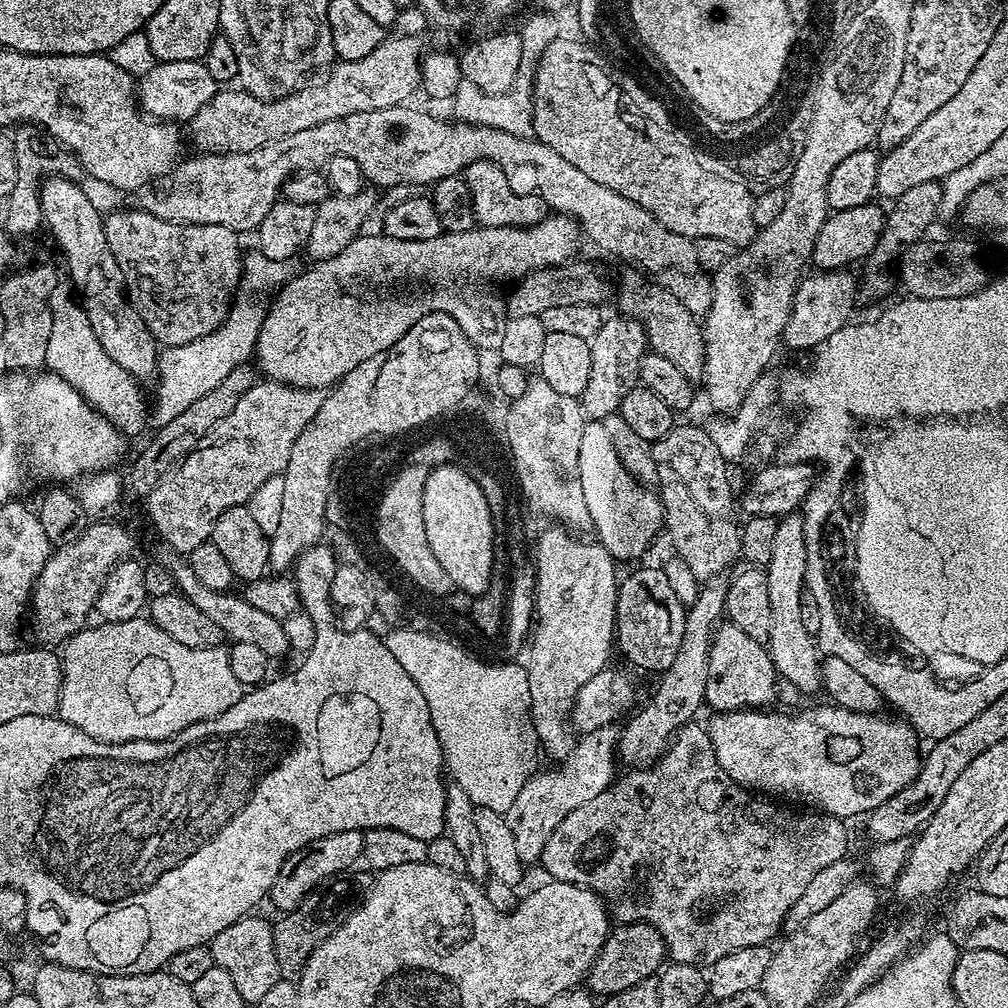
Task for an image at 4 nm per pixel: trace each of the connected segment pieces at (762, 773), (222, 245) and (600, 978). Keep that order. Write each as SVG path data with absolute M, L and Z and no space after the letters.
M823 702L816 704L813 708L804 708L801 712L768 712L772 710L720 710L715 713L716 716L709 724L706 724L708 737L712 739L712 749L726 774L737 784L744 785L749 790L760 792L777 792L780 796L793 796L796 800L801 800L801 805L811 806L821 813L827 814L833 818L849 818L848 816L860 816L872 812L886 798L892 798L898 794L913 778L918 774L920 761L922 759L922 748L916 745L918 733L911 724L903 719L887 720L884 714L869 714L866 712L851 712L848 708L842 708L839 704Z
M147 210L139 211L112 212L103 217L102 231L107 255L113 265L120 264L119 275L126 289L128 303L140 315L140 321L147 326L157 345L164 348L186 346L186 342L194 342L210 334L225 318L225 309L220 309L220 304L216 301L216 287L227 274L228 267L235 260L237 263L241 255L242 247L236 241L239 240L238 234L226 226L175 224L158 218Z
M620 924L609 931L587 972L587 991L600 998L613 996L615 992L621 992L642 980L655 977L665 960L664 940L650 925Z

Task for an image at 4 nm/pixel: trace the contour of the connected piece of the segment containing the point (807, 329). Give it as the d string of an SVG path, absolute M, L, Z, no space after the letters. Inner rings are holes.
M816 270L813 273L813 276L805 275L797 283L796 292L792 295L792 308L789 310L782 335L783 343L788 343L792 348L816 349L822 342L826 342L826 338L830 338L830 334L834 334L836 329L844 327L844 315L854 308L854 293L858 284L856 280L852 281L851 271Z

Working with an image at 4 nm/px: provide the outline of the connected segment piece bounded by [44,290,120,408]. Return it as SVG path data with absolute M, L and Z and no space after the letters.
M56 290L51 295L52 325L45 344L44 364L49 373L60 376L93 408L98 404L104 404L104 408L108 408L108 404L116 400L116 392L120 392L120 388L116 388L116 380L120 380L120 367L104 353L98 340L94 338L79 303L65 292Z

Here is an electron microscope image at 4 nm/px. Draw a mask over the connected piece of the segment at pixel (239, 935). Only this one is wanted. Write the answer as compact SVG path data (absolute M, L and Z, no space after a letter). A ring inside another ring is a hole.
M256 914L243 916L238 922L226 926L226 930L222 930L210 941L210 947L213 965L226 970L226 974L230 974L230 978L234 978L234 986L238 986L238 994L242 994L242 998L248 1001L249 1005L255 1006L268 993L270 986L274 986L274 982L282 979L278 970L278 958L274 954L272 924L269 921L259 920Z

